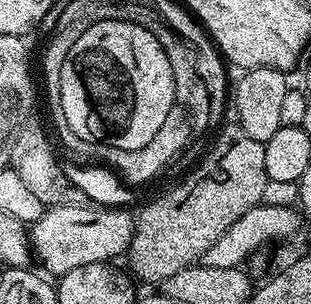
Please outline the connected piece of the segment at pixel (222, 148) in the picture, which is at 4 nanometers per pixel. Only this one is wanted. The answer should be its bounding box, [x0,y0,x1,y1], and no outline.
[127,122,266,284]

